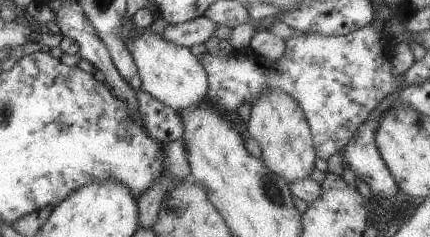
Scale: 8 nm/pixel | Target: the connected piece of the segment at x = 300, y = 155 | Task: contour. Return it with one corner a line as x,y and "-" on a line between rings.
264,89
262,95
250,103
250,117
248,119
248,135
260,147
259,157
280,179
292,183
298,179
308,178
314,169
315,151
311,142
311,133
300,109
300,105
288,97
286,93
276,89

